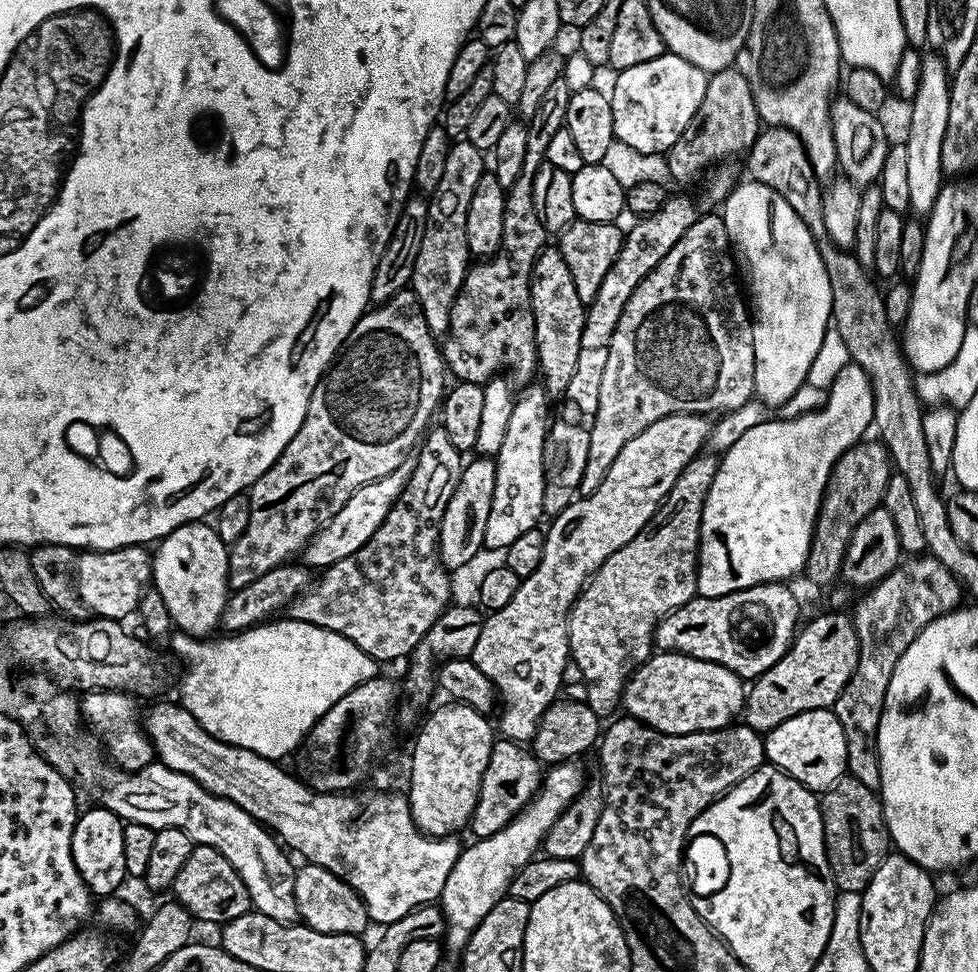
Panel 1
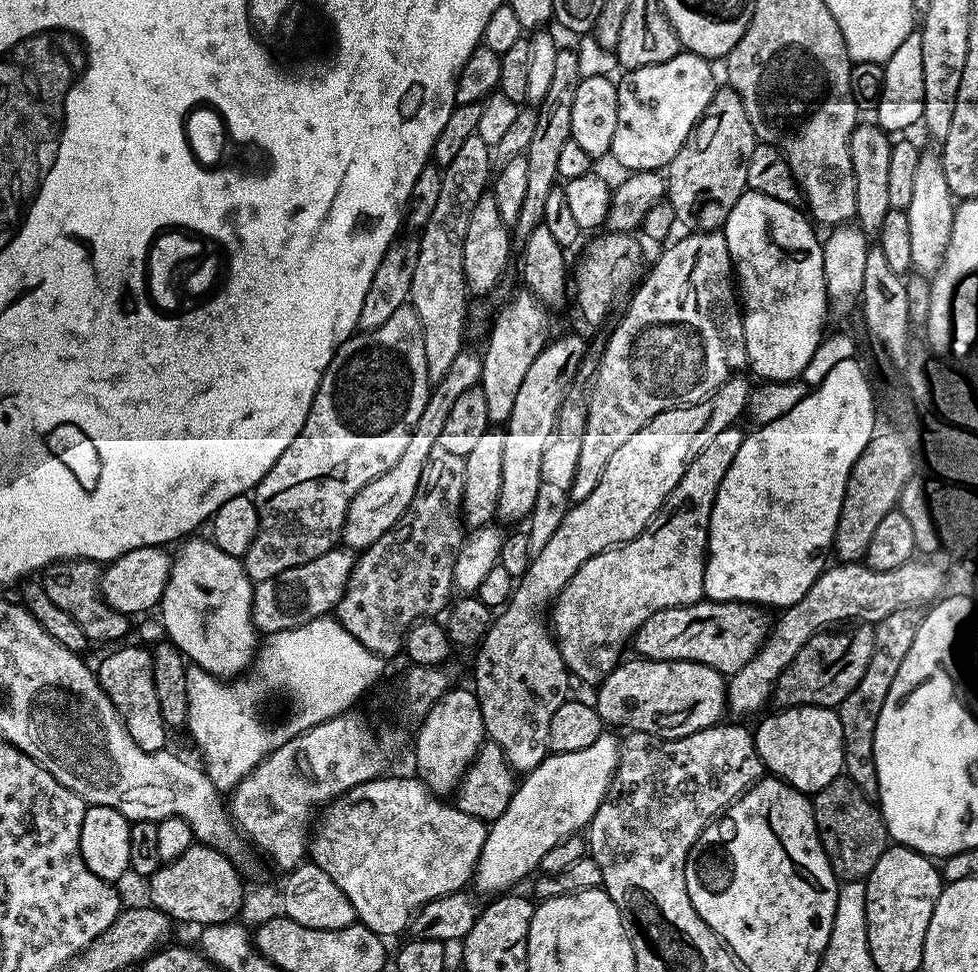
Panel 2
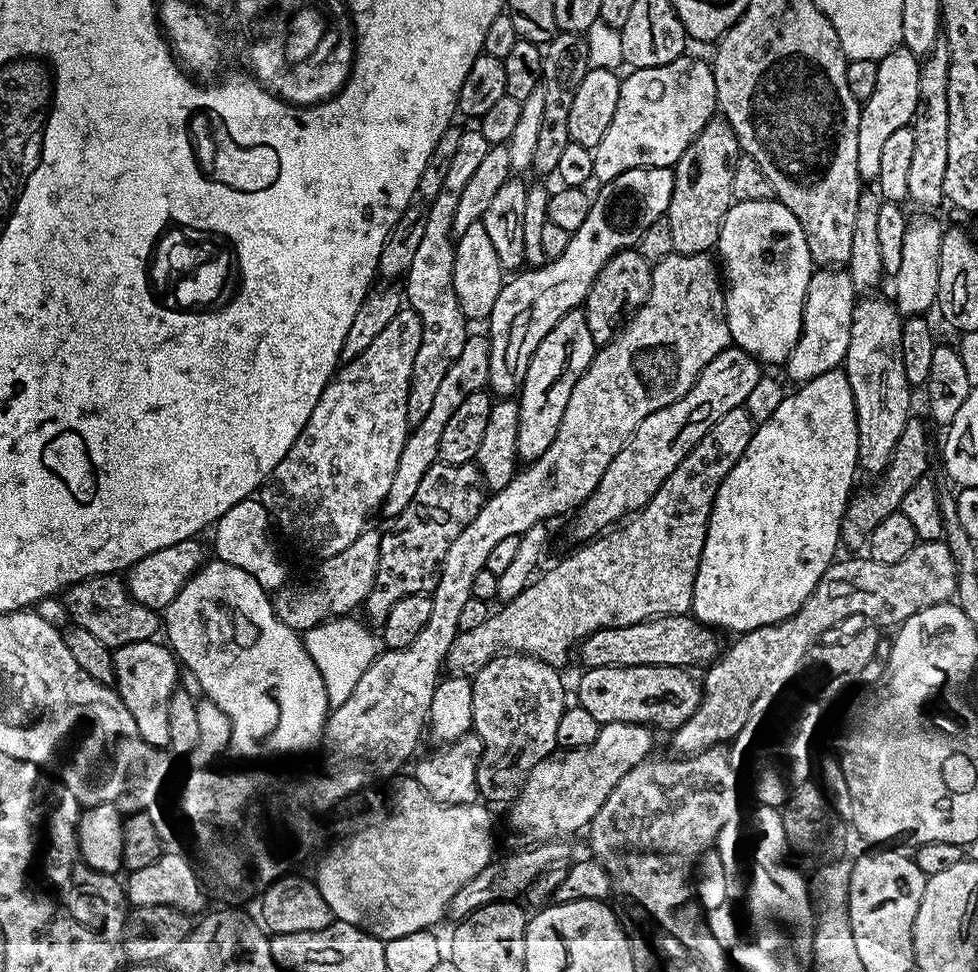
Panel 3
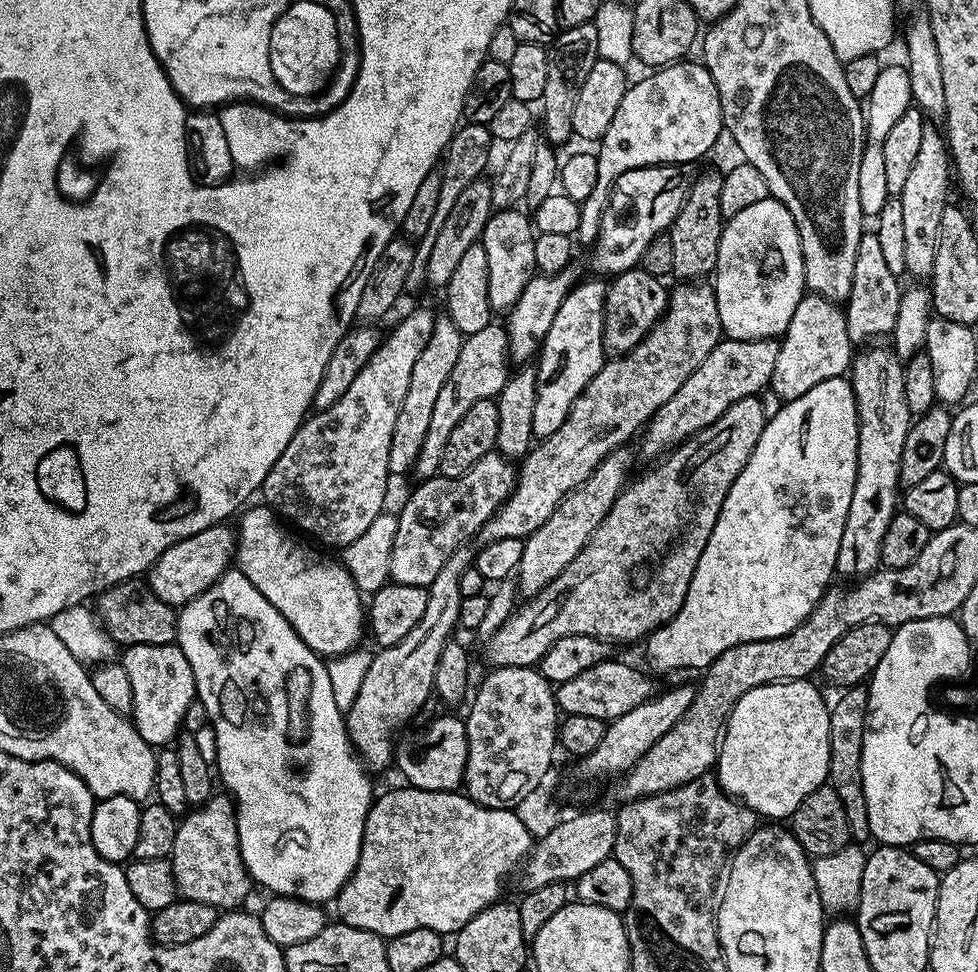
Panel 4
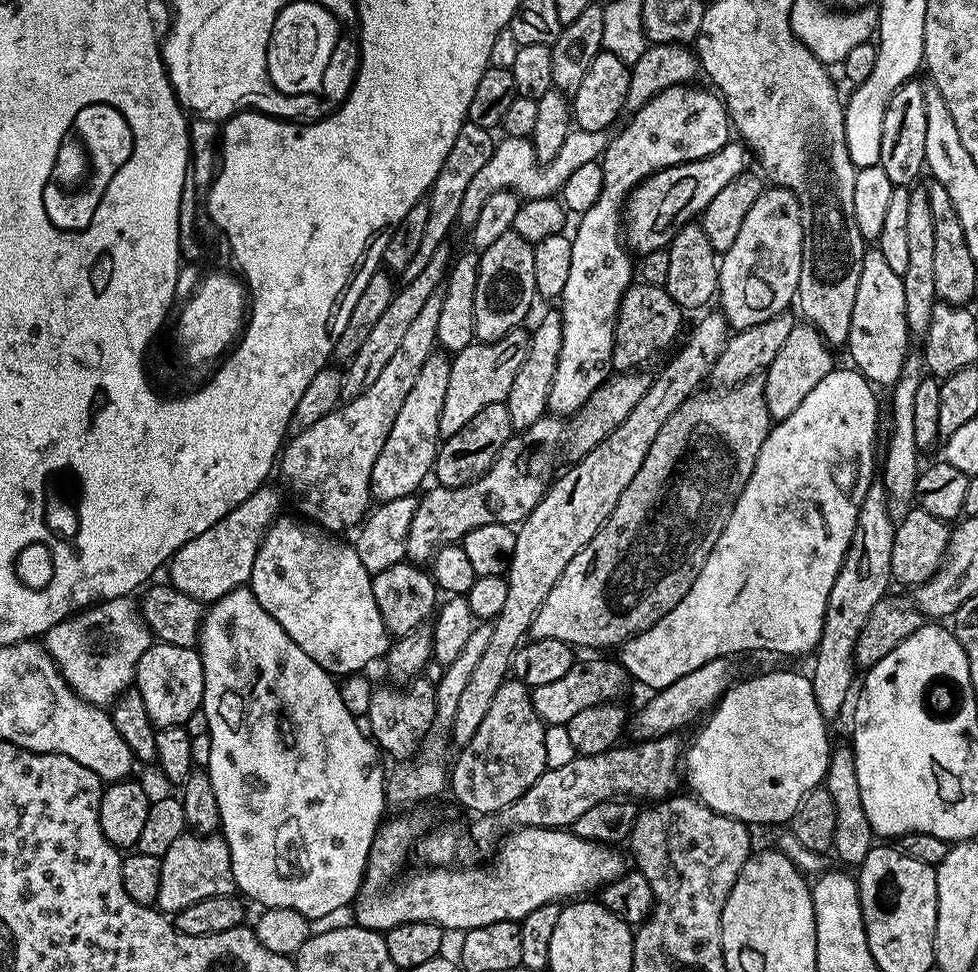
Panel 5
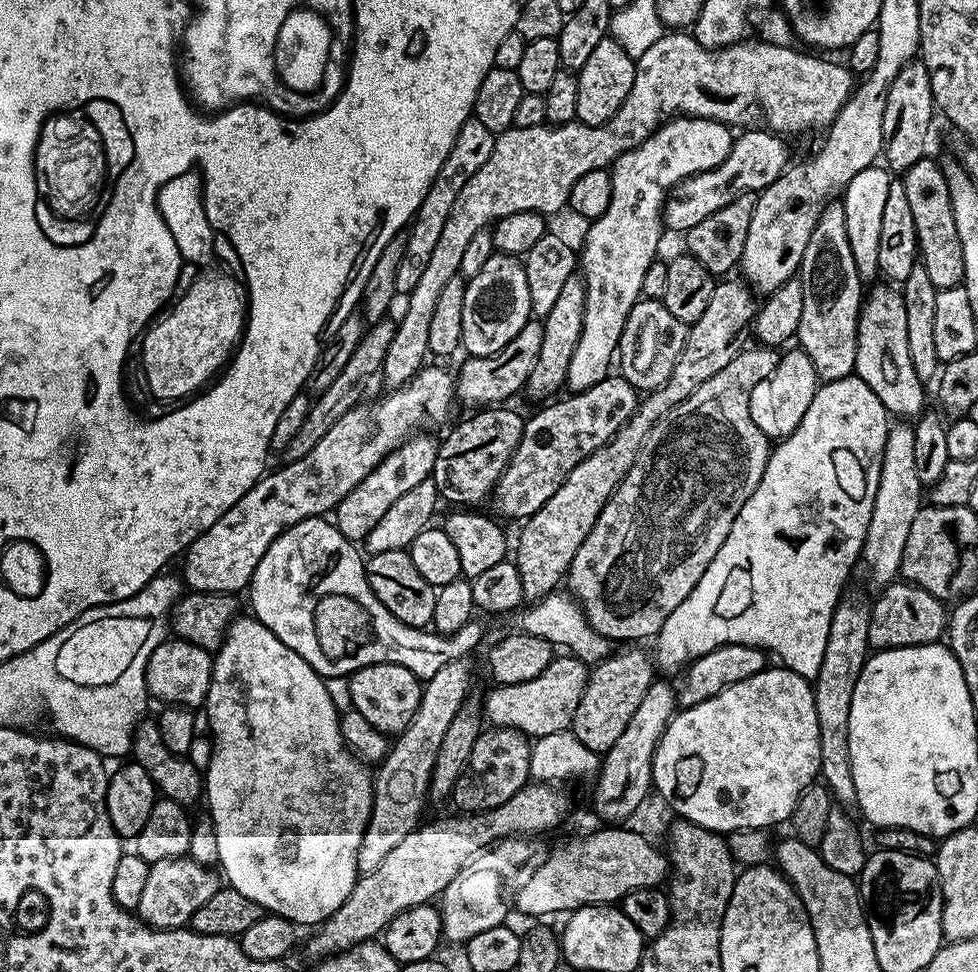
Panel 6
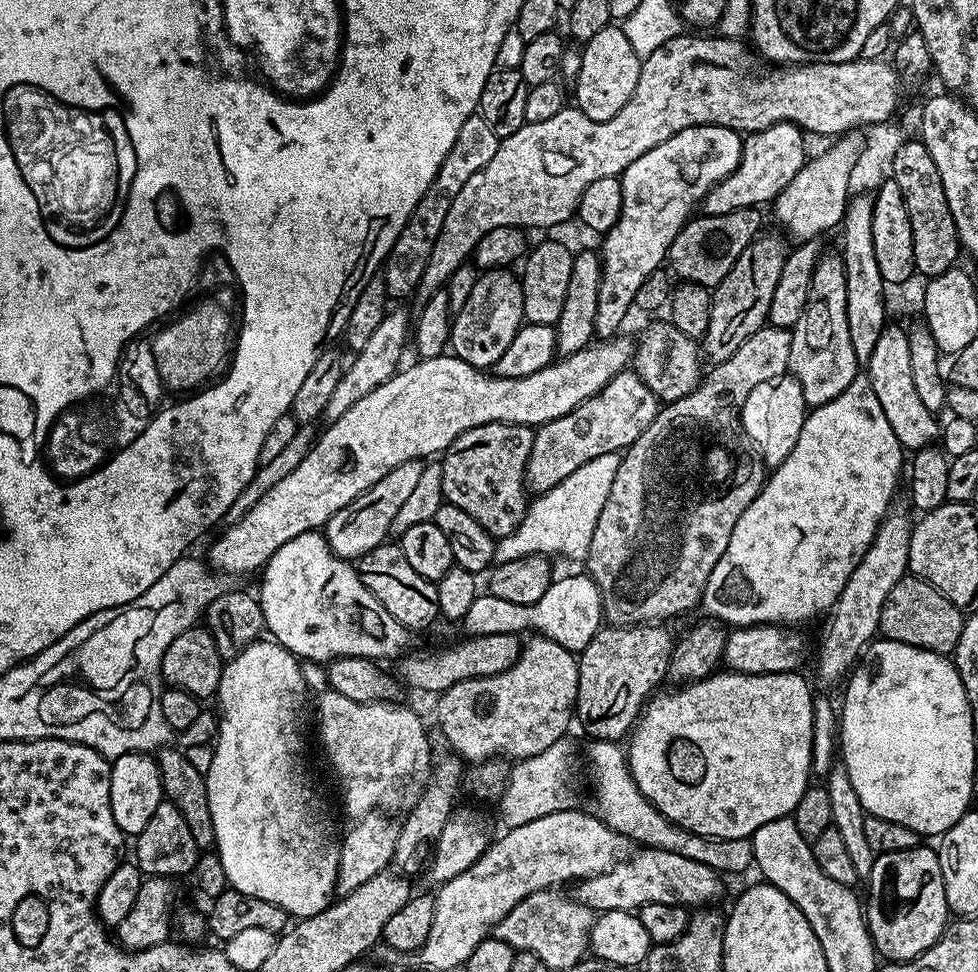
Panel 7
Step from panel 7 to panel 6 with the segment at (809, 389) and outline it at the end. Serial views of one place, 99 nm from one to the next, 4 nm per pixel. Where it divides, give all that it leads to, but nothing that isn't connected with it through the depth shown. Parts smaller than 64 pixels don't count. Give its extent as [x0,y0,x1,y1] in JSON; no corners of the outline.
[795,202,862,381]

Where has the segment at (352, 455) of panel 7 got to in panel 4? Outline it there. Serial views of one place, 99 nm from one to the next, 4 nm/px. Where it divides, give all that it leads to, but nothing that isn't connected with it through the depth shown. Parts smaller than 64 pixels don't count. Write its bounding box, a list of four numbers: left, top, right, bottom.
[148,523,237,606]

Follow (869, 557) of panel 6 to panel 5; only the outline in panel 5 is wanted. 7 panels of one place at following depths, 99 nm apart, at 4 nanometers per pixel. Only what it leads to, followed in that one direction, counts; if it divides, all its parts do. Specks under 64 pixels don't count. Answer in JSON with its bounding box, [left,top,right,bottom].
[882,350,925,522]

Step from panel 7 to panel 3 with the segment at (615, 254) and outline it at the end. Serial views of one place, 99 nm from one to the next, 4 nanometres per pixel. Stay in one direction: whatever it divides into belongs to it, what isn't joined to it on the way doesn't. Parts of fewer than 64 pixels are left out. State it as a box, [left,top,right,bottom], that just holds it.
[518,54,717,462]

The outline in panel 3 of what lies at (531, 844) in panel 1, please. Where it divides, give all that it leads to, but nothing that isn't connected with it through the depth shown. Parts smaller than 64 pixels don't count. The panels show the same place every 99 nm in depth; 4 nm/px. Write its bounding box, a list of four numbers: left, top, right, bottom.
[511,722,653,842]

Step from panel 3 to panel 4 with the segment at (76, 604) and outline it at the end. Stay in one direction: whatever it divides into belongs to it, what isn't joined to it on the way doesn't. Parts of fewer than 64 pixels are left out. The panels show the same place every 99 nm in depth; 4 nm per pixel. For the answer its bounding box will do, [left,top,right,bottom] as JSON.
[94,579,177,645]

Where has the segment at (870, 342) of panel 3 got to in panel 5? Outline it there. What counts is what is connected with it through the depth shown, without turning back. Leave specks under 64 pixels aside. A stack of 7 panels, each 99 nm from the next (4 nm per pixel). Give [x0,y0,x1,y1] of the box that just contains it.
[810,482,896,722]

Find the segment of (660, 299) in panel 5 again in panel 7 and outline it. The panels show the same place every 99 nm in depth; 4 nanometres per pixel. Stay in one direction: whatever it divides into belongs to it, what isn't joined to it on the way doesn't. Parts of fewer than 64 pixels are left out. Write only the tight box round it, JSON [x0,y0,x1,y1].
[634,319,702,404]

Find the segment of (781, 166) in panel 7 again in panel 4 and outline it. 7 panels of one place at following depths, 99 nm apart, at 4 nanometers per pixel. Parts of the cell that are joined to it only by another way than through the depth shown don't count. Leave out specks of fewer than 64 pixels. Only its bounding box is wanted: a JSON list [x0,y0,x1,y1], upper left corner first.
[592,164,694,274]

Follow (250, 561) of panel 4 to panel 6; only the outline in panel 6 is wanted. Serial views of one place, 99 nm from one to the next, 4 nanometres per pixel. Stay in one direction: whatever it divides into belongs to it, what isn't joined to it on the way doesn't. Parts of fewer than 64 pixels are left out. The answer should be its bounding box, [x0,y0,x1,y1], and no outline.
[246,516,484,682]

